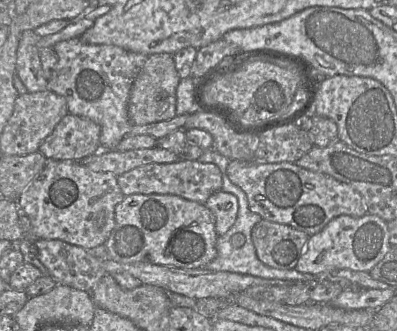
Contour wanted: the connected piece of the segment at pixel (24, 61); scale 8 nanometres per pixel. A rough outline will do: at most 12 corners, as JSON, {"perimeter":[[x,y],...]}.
{"perimeter":[[25,31],[16,72],[31,93],[49,89],[39,38]]}

